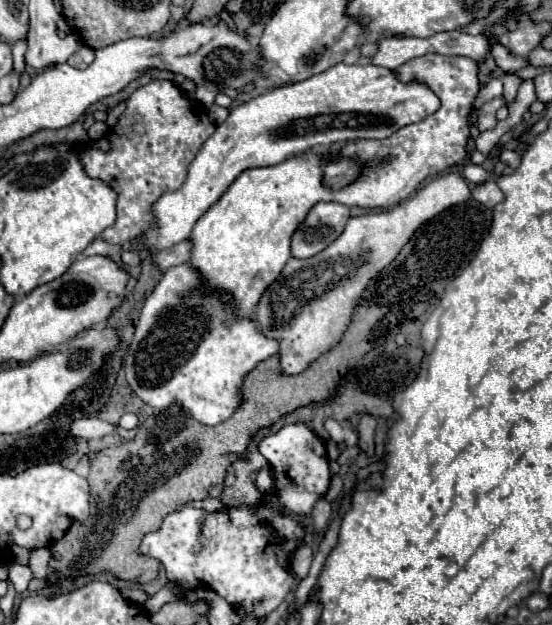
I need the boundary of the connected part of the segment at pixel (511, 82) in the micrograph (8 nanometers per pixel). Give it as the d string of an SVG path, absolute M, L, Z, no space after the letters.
M491 69L491 71L489 71L489 75L491 75L491 77L499 77L499 79L503 81L503 85L505 85L505 89L503 89L503 97L505 97L507 101L515 99L517 87L523 83L523 79L521 79L519 75L505 73L505 71L501 71L501 69Z

